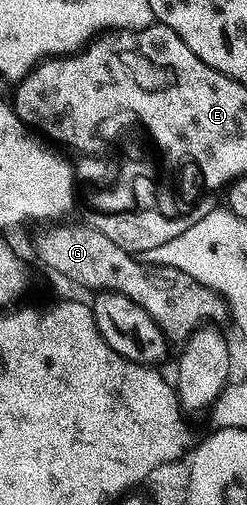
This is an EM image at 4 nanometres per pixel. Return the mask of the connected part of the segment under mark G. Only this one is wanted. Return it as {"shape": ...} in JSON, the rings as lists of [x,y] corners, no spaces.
{"shape":[[[56,226],[39,239],[39,255],[45,266],[52,267],[54,274],[67,277],[96,293],[112,291],[129,297],[129,301],[141,305],[141,309],[157,321],[172,344],[186,344],[196,331],[228,322],[226,300],[213,289],[201,285],[200,281],[177,269],[142,264],[134,254],[125,252],[121,245],[115,245],[112,236],[102,229],[94,231],[91,227],[67,226]]]}

